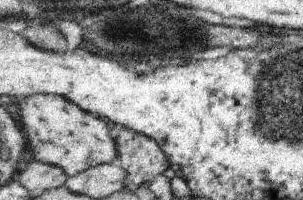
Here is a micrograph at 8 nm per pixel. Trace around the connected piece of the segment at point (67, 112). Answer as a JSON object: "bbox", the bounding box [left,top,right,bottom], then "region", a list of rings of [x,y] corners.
{"bbox":[20,94,120,176],"region":[[[42,94],[20,98],[21,120],[33,144],[36,159],[63,168],[68,176],[110,164],[120,157],[120,144],[109,124],[100,115],[85,111],[60,95]]]}

